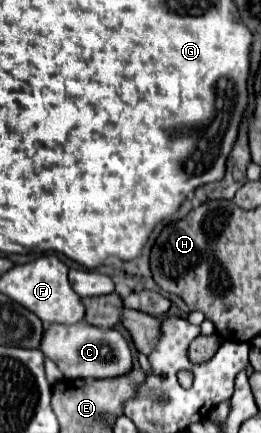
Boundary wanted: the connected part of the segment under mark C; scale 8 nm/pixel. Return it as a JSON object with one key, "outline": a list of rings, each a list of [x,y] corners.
{"outline":[[[78,322],[74,326],[52,324],[42,338],[40,350],[50,358],[64,378],[118,378],[132,370],[132,352],[126,338],[118,330],[102,330],[86,322]]]}

